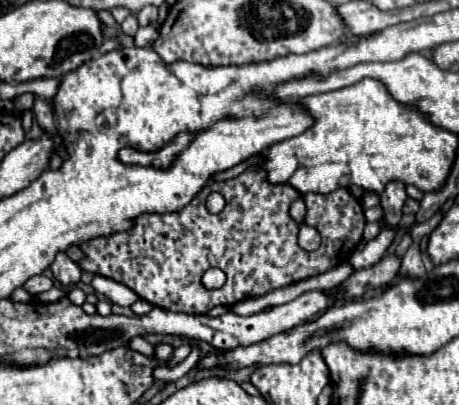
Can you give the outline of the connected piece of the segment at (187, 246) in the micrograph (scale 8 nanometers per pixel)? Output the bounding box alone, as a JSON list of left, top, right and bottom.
[78,168,366,314]

